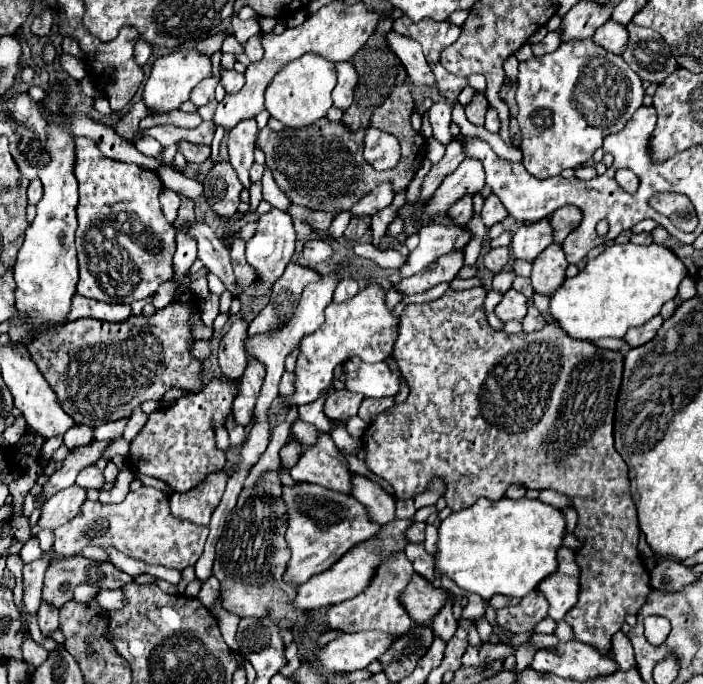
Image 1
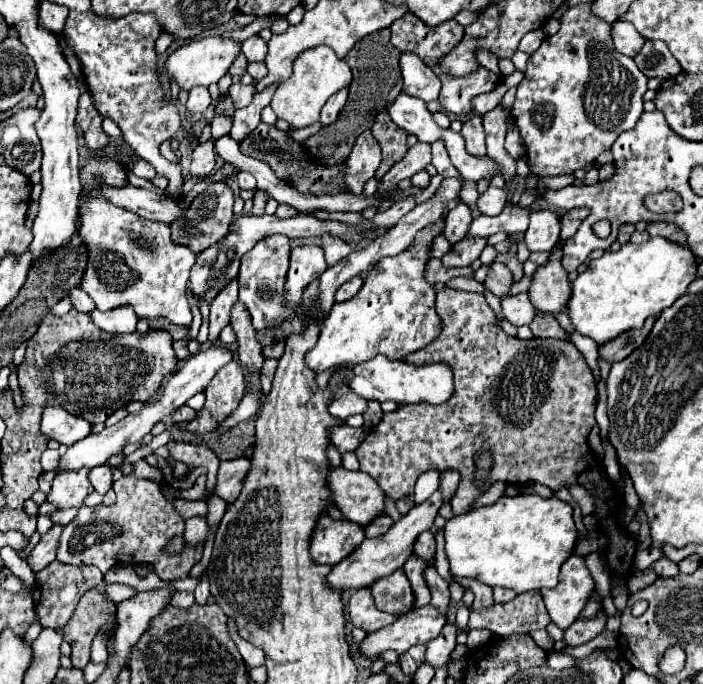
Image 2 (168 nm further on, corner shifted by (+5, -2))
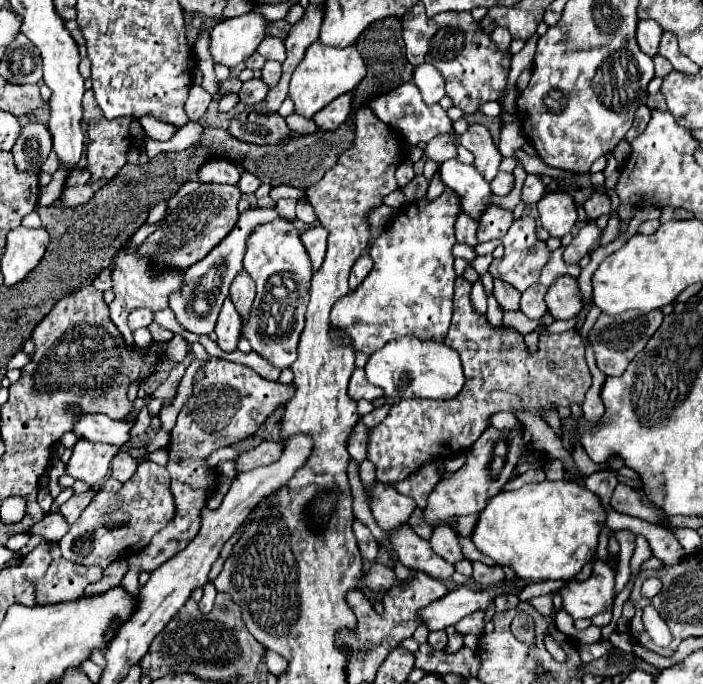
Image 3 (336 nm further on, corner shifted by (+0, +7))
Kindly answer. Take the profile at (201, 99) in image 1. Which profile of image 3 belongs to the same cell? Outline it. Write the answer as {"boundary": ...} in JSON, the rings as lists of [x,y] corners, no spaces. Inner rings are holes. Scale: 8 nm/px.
{"boundary":[[[194,84],[190,88],[190,96],[188,96],[186,104],[184,104],[184,110],[186,110],[186,114],[188,114],[188,118],[192,122],[198,122],[204,116],[206,108],[210,106],[210,102],[212,102],[212,96],[202,86]]]}

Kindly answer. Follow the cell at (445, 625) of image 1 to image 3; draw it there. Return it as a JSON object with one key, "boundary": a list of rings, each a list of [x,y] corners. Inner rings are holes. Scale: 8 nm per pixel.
{"boundary":[[[402,526],[400,530],[390,534],[390,542],[400,556],[400,562],[412,570],[420,570],[432,578],[446,580],[452,576],[454,566],[446,564],[432,546],[422,540],[410,526]]]}

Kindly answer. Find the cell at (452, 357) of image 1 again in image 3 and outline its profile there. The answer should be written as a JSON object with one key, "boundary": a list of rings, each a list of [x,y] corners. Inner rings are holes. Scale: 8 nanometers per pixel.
{"boundary":[[[456,278],[454,316],[444,338],[444,344],[462,356],[466,384],[452,400],[400,400],[378,426],[370,428],[368,460],[376,466],[376,478],[382,484],[400,482],[434,458],[450,458],[466,452],[488,428],[488,418],[500,410],[528,410],[540,414],[538,408],[542,406],[558,408],[584,402],[592,376],[584,360],[580,334],[576,330],[542,334],[540,350],[530,354],[516,330],[506,326],[492,328],[486,316],[480,316],[472,308],[470,288],[466,280]],[[548,362],[554,362],[556,368],[550,370]]]}

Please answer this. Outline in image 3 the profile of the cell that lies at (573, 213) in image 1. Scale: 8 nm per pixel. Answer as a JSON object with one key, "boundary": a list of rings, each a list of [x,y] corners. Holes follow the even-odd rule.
{"boundary":[[[594,192],[584,202],[584,210],[586,210],[586,214],[588,214],[590,220],[596,220],[596,218],[600,218],[604,214],[610,214],[610,210],[612,210],[610,208],[610,198],[606,194],[602,194],[602,192]]]}

